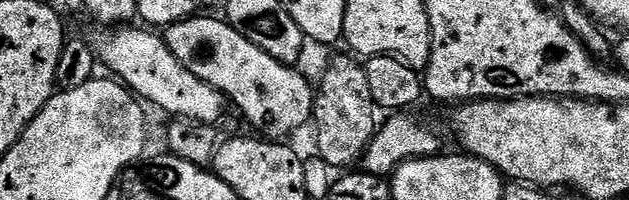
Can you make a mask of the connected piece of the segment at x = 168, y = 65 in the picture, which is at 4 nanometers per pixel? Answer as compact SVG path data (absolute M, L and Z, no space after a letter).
M119 26L108 31L111 33L104 38L103 45L97 48L102 67L104 64L112 72L108 73L122 81L140 101L148 105L151 103L153 107L168 112L168 117L218 125L223 111L229 108L227 97L209 86L209 82L201 82L197 74L189 74L189 70L185 70L185 66L181 66L181 62L173 58L162 35L143 26L131 27L135 26Z

